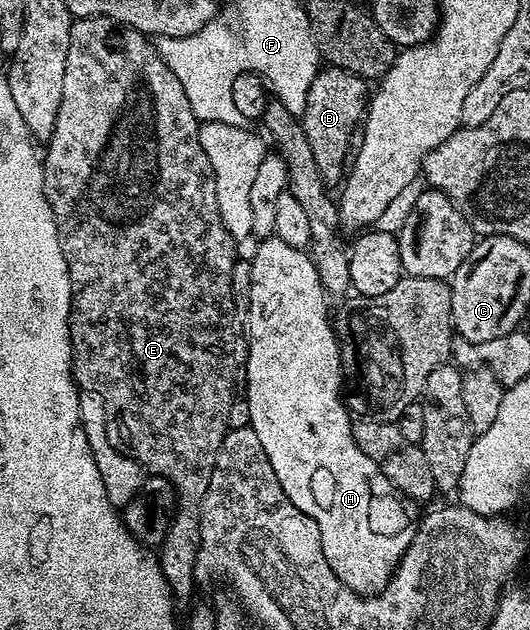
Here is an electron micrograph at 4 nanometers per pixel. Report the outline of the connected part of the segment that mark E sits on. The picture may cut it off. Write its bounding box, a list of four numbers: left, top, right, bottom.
[41,17,247,605]

